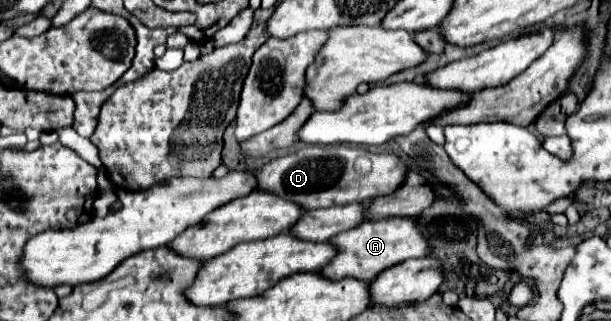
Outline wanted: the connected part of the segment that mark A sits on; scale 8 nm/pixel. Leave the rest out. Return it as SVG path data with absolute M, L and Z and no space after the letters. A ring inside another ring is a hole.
M388 216L388 218L372 218L364 220L360 226L352 230L344 230L344 234L336 234L328 240L336 248L336 256L320 270L320 276L338 282L344 278L372 280L376 274L386 270L388 266L400 264L408 258L424 258L430 248L424 242L424 236L416 230L416 220L406 216Z

